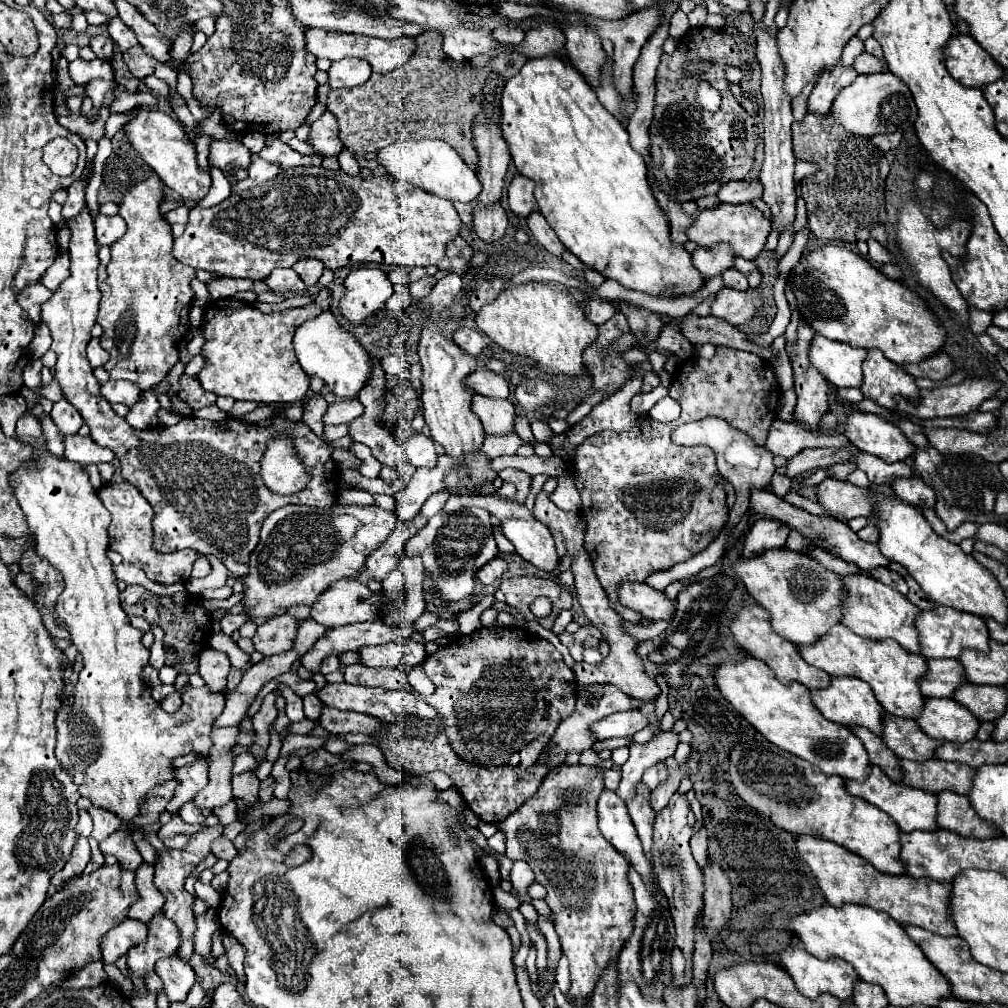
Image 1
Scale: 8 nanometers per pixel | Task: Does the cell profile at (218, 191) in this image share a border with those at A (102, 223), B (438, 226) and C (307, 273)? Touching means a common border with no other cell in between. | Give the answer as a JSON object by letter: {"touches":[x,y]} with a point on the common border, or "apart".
{"A":"apart","B":{"touches":[214,205]},"C":"apart"}

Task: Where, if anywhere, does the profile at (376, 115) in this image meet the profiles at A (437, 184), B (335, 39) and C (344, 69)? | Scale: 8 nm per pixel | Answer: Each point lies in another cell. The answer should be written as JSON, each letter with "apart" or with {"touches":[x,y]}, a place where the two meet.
{"A":{"touches":[433,139]},"B":{"touches":[401,64]},"C":{"touches":[353,86]}}

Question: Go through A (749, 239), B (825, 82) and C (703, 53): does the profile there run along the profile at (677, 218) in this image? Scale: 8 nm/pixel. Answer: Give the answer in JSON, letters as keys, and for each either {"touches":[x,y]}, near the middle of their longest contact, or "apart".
{"A":{"touches":[688,227]},"B":"apart","C":{"touches":[676,201]}}

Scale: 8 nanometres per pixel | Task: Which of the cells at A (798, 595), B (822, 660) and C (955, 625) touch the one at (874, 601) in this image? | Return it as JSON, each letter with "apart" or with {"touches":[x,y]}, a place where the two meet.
{"A":{"touches":[844,599]},"B":{"touches":[879,640]},"C":{"touches":[918,632]}}

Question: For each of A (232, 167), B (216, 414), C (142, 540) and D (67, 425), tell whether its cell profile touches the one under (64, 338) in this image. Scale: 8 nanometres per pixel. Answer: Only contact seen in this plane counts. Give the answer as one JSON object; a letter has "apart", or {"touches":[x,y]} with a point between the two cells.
{"A":"apart","B":{"touches":[209,419]},"C":{"touches":[152,522]},"D":{"touches":[74,408]}}

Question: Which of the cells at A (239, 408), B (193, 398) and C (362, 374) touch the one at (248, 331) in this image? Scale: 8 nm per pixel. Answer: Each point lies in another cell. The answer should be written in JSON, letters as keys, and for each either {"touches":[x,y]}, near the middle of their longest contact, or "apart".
{"A":{"touches":[247,400]},"B":{"touches":[204,388]},"C":{"touches":[294,347]}}

